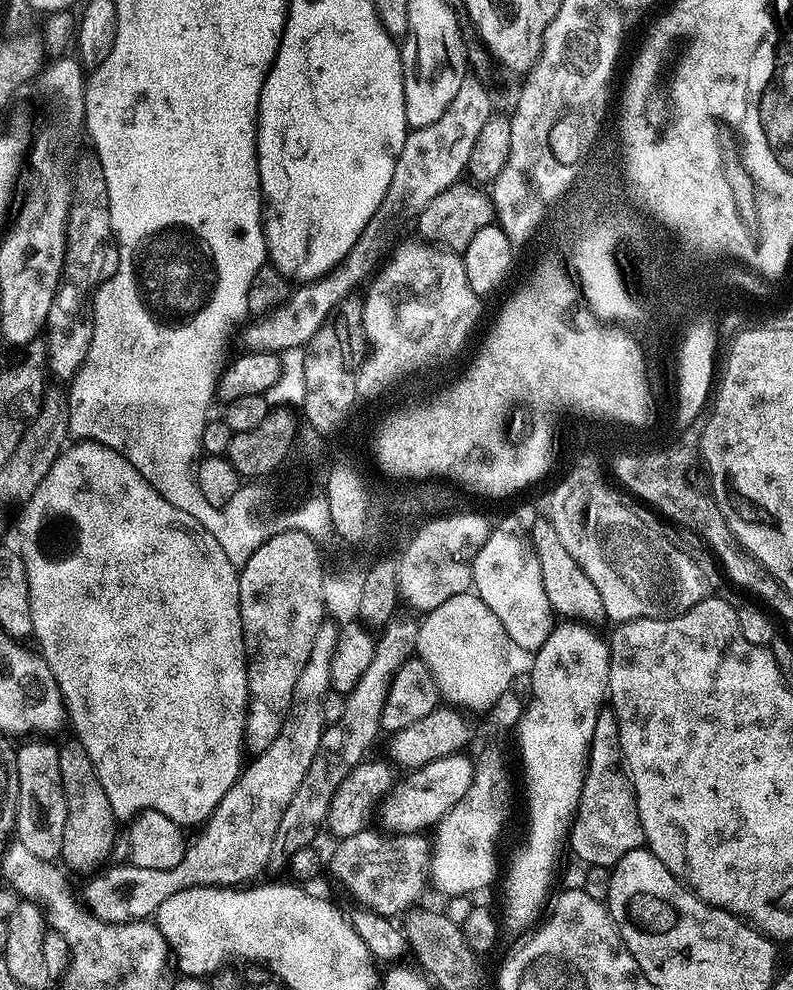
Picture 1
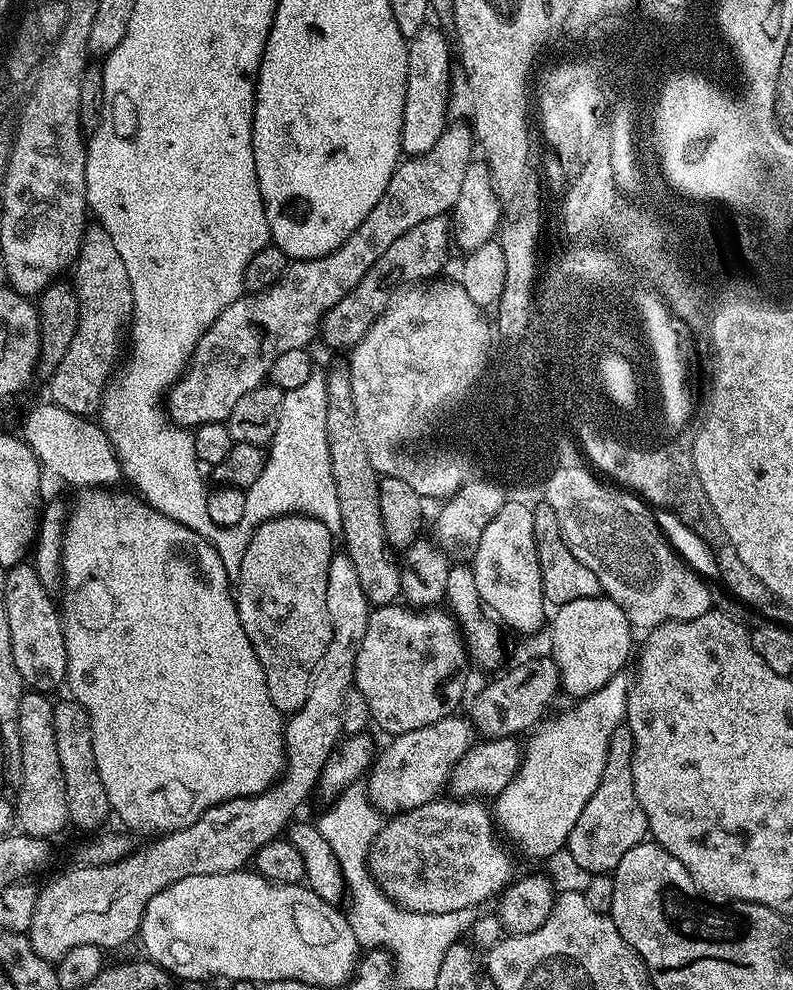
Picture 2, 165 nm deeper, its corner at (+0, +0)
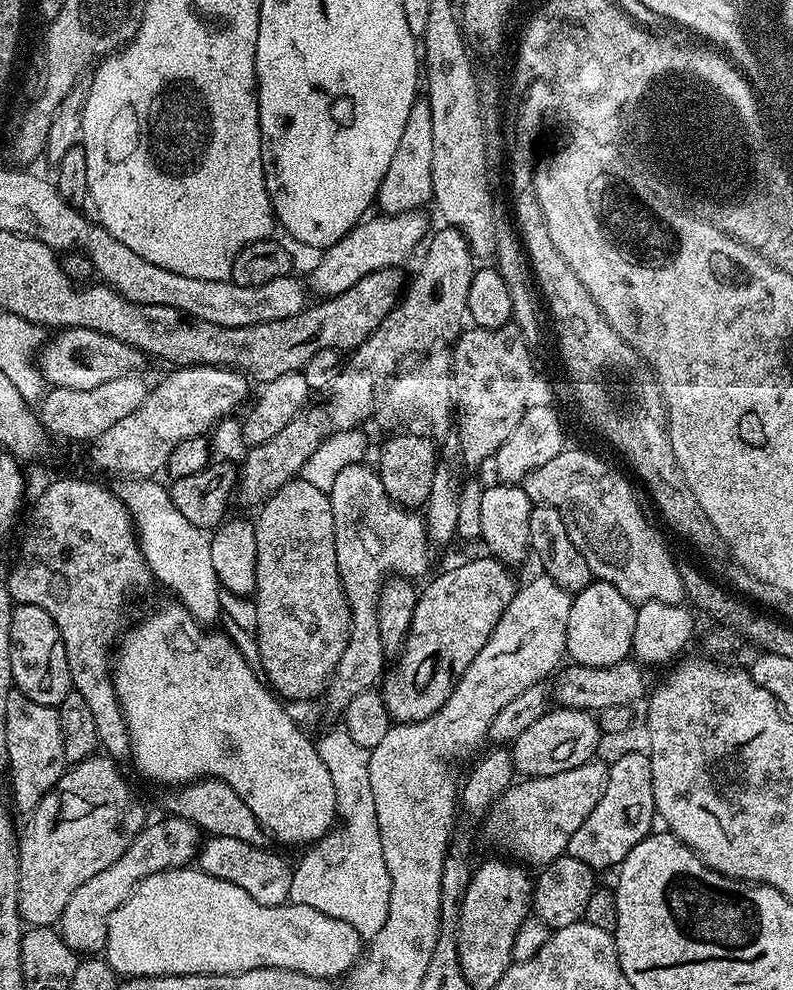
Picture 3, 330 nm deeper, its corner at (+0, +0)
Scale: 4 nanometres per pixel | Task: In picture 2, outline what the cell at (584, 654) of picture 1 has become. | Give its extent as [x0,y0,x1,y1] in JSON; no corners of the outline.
[550,595,634,698]

